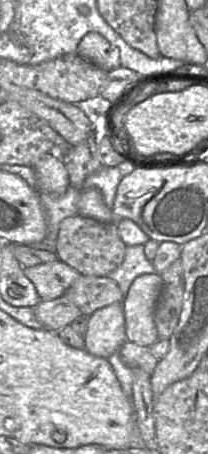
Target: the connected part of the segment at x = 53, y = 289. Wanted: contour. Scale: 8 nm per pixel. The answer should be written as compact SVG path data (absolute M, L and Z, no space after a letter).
M60 259L23 267L23 272L34 284L41 301L61 297L81 276L78 271Z

